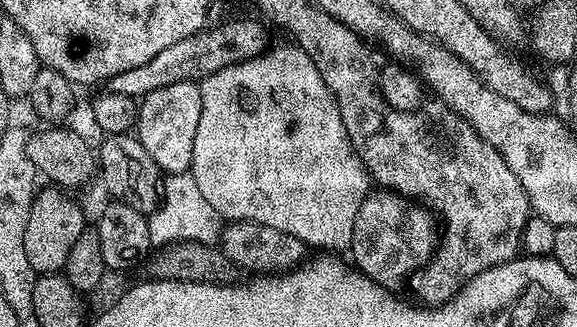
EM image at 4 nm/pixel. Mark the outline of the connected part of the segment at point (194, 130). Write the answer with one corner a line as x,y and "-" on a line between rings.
194,80
174,82
174,86
162,86
162,90
154,90
139,101
134,135
142,142
142,146
146,146
146,154
154,158
161,173
187,172
191,169
194,158
194,134
198,134
198,118
201,114
202,94
199,83

